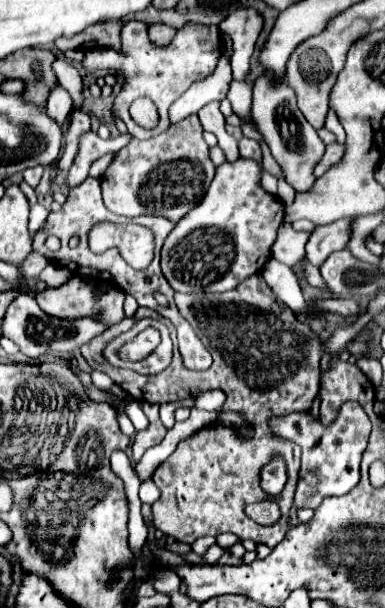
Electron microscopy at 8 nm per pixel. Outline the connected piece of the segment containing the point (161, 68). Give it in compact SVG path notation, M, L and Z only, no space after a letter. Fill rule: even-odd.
M128 21L124 23L124 29L122 29L122 51L118 53L114 49L92 49L84 57L84 67L86 69L122 69L126 73L128 79L114 101L114 109L118 111L118 117L126 123L128 133L134 139L150 139L164 133L170 127L171 123L168 122L170 105L180 95L184 95L192 83L202 81L204 77L214 73L216 63L220 59L220 39L222 35L216 25L188 23L184 25L184 29L178 29L174 41L168 47L158 47L148 39L148 25L140 21ZM138 97L148 97L158 107L160 123L154 131L146 131L138 127L128 113L130 103Z

